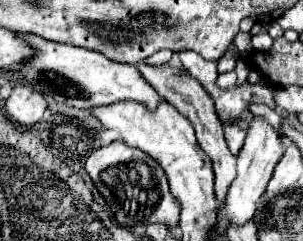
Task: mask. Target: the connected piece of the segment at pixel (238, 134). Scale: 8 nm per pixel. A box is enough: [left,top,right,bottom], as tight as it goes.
[223,113,253,155]

